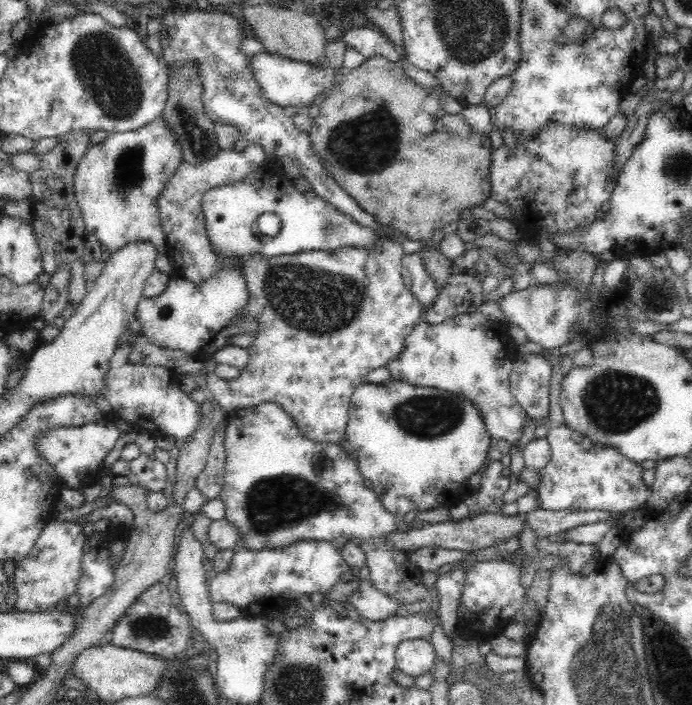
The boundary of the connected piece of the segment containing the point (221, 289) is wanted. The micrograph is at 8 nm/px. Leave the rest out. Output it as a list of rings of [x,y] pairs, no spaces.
[[[222,269],[215,277],[195,285],[192,281],[171,275],[166,290],[154,298],[142,297],[134,319],[140,323],[140,336],[168,350],[180,350],[203,364],[214,352],[226,346],[229,336],[250,334],[256,329],[254,319],[242,319],[242,308],[248,304],[248,291],[236,269]]]

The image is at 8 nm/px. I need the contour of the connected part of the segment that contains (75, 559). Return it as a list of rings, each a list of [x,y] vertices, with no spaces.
[[[53,518],[46,525],[34,543],[30,556],[16,567],[14,591],[18,593],[15,602],[17,611],[49,611],[56,602],[75,595],[84,542],[85,537],[81,535],[80,527],[75,522]]]

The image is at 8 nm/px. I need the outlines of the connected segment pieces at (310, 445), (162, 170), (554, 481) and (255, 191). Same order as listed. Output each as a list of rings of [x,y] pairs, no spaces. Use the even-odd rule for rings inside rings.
[[[260,403],[255,407],[237,409],[235,412],[227,413],[226,428],[224,428],[224,451],[226,451],[225,478],[219,496],[225,503],[225,519],[241,532],[241,548],[260,551],[264,548],[288,547],[290,544],[297,543],[299,540],[318,539],[338,543],[341,539],[345,540],[346,537],[351,538],[366,553],[367,567],[370,569],[369,583],[373,585],[373,588],[377,592],[382,592],[384,595],[390,597],[390,599],[400,601],[400,604],[414,604],[415,602],[429,600],[429,590],[424,582],[422,582],[422,575],[419,568],[409,563],[406,553],[396,553],[384,543],[384,536],[386,534],[397,531],[396,525],[394,525],[396,517],[382,506],[382,503],[378,500],[378,495],[374,493],[373,489],[361,475],[358,463],[341,446],[329,445],[328,443],[314,443],[312,440],[306,439],[306,437],[302,436],[302,431],[298,430],[298,425],[294,423],[294,419],[282,407],[278,407],[276,403]]]
[[[161,117],[138,130],[108,135],[102,143],[90,146],[86,150],[74,170],[74,196],[86,231],[90,237],[105,244],[107,250],[112,253],[119,251],[125,244],[141,239],[150,241],[160,255],[167,252],[165,229],[162,227],[162,213],[158,201],[168,181],[181,165],[181,151],[174,131],[164,122]]]
[[[565,424],[540,431],[552,447],[550,462],[538,471],[538,484],[531,489],[538,495],[538,509],[561,511],[608,511],[625,514],[640,509],[651,496],[640,473],[639,463],[628,460],[616,449],[593,443]]]
[[[266,162],[254,176],[250,175],[242,181],[228,183],[209,190],[203,198],[204,215],[206,216],[206,230],[217,253],[223,258],[226,256],[237,256],[242,260],[252,254],[263,254],[263,256],[281,256],[288,254],[304,254],[305,252],[330,250],[335,251],[344,246],[359,246],[368,248],[372,242],[379,239],[372,229],[363,227],[353,222],[350,218],[339,213],[333,206],[326,202],[321,196],[314,192],[303,194],[292,187],[290,176],[286,176],[280,168],[272,168],[272,162]],[[264,212],[278,214],[281,221],[280,232],[274,238],[262,238],[262,234],[256,228],[256,218]]]

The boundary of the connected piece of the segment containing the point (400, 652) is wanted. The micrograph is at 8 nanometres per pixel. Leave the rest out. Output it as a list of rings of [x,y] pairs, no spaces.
[[[427,639],[405,640],[396,647],[396,667],[414,678],[430,672],[435,665],[434,645]]]

